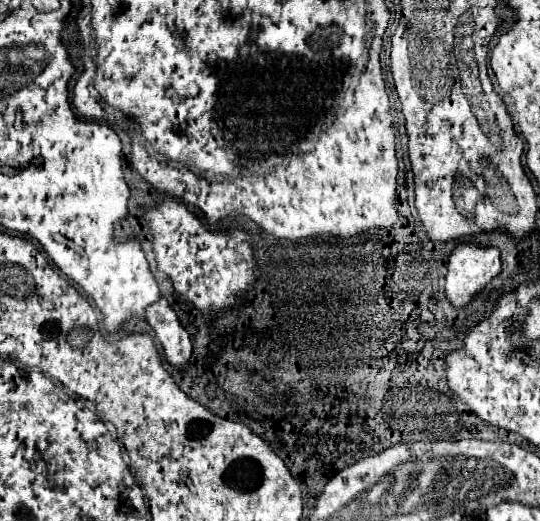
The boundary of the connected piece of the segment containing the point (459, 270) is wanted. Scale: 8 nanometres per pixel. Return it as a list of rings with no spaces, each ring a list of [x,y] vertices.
[[[455,245],[455,249],[449,255],[449,273],[445,283],[447,297],[453,307],[467,305],[473,299],[473,295],[501,271],[499,255],[499,249],[493,245]]]

